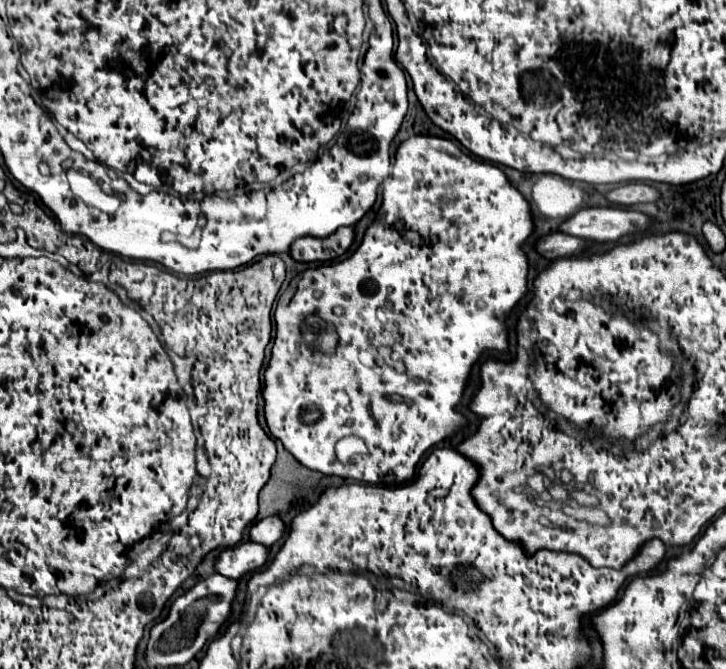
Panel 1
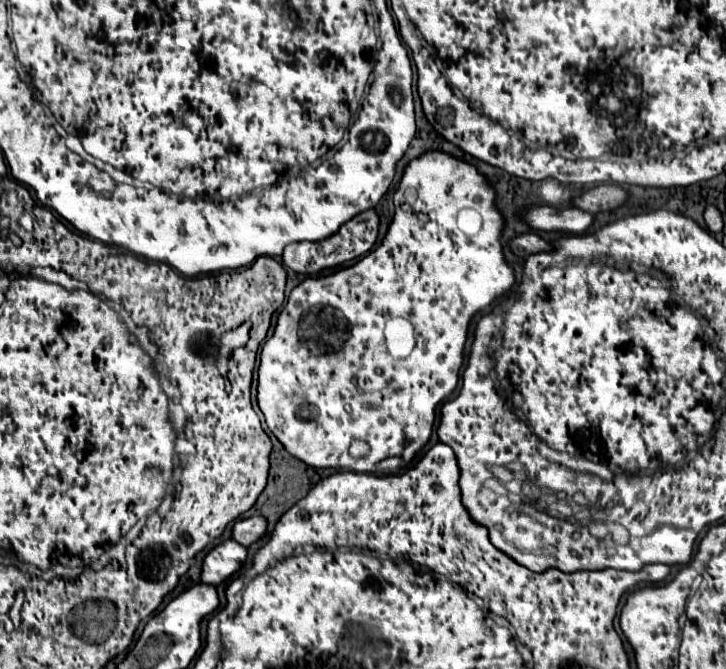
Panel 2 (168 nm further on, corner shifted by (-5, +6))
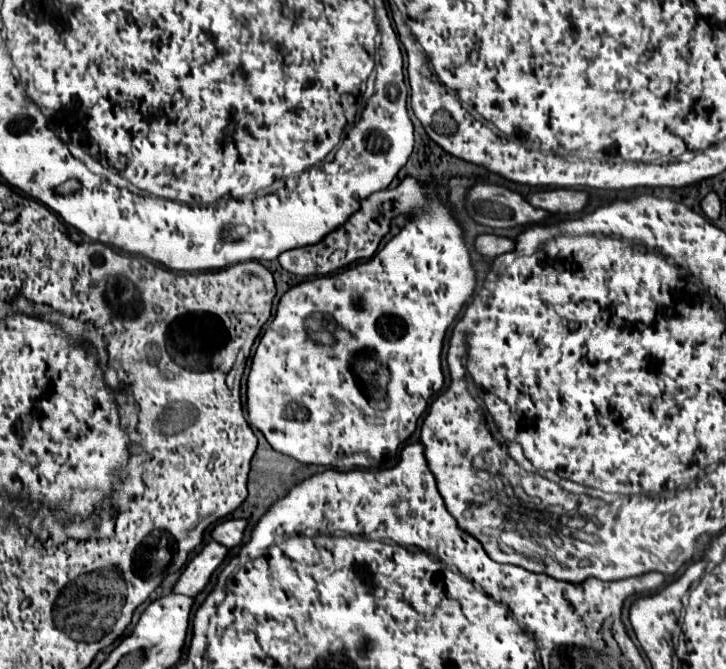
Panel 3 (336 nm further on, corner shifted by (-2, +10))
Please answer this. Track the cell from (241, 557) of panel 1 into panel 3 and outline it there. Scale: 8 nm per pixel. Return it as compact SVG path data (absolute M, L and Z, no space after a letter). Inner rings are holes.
M207 542L199 554L191 558L183 574L179 576L177 584L173 586L175 594L183 596L197 596L209 582L211 574L217 570L217 566L225 560L227 548L221 546L219 542Z

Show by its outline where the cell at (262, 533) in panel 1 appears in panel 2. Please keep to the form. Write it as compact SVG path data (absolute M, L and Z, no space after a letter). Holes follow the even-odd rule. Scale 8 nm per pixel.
M252 516L252 518L238 520L232 528L232 536L240 544L250 546L250 544L258 542L266 534L266 530L268 530L268 520L264 516Z

